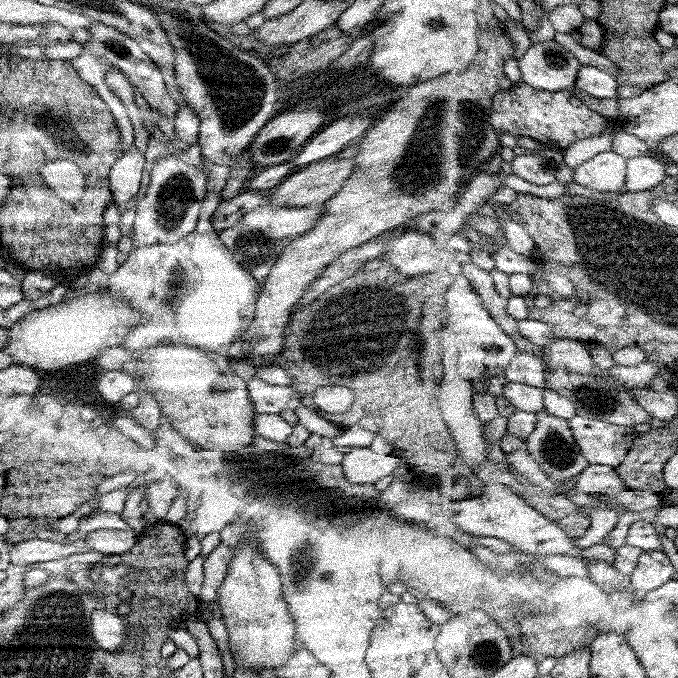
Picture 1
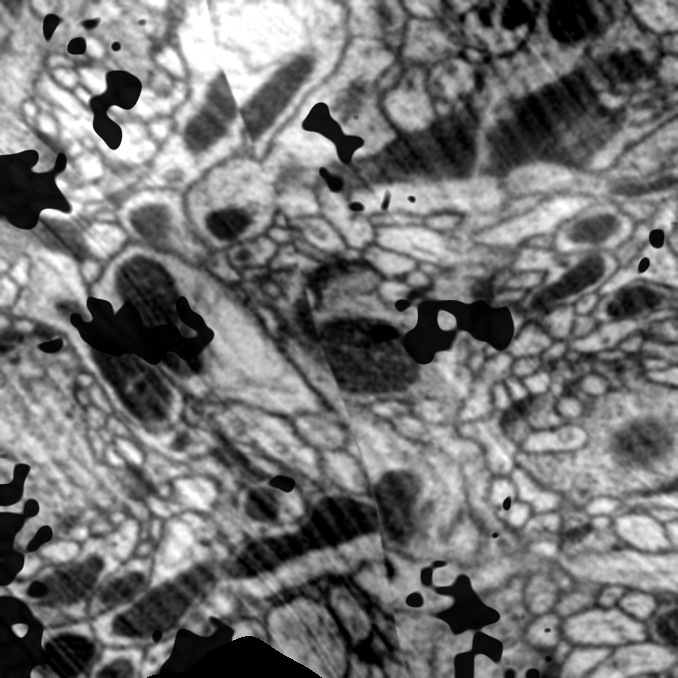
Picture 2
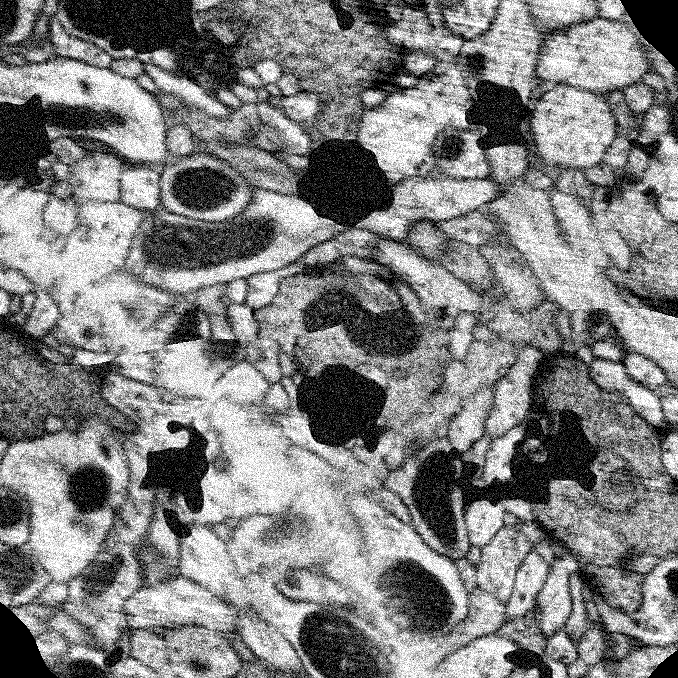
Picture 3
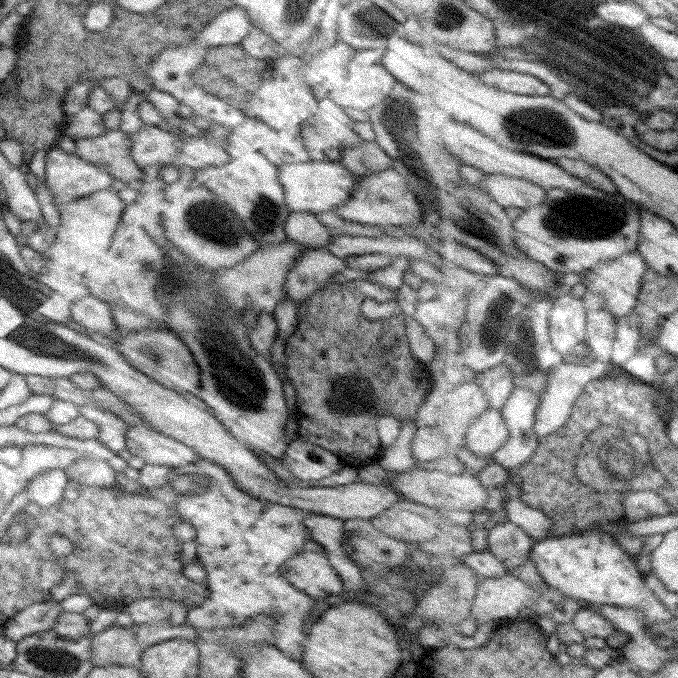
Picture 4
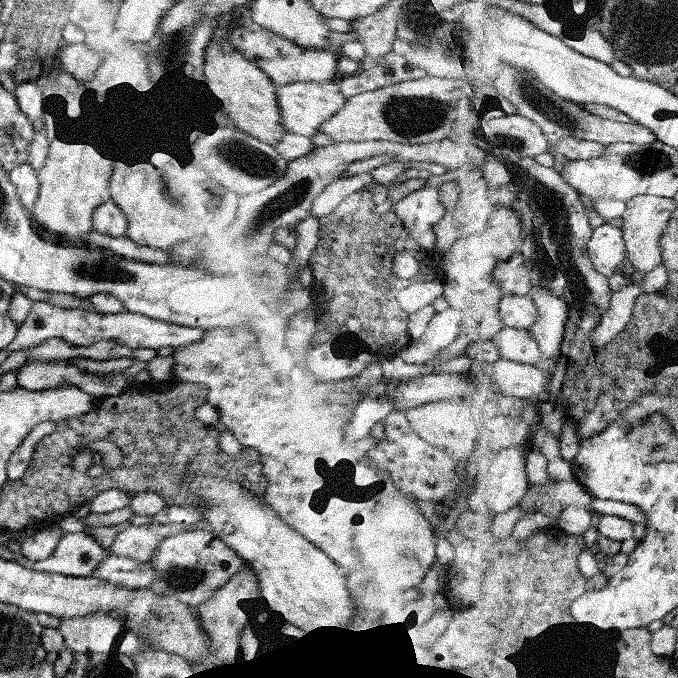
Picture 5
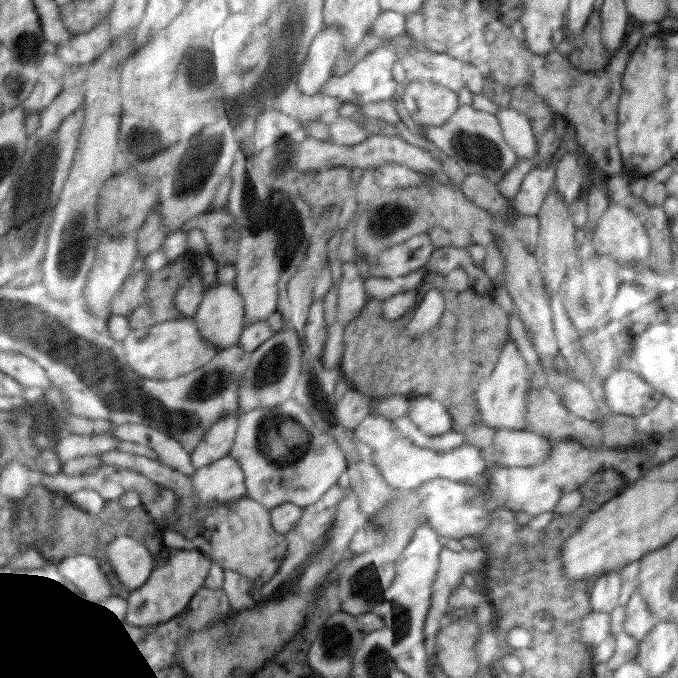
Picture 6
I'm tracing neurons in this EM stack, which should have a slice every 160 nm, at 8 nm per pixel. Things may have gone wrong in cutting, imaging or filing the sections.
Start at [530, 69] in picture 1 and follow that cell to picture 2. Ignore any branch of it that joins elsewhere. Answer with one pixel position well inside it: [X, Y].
[604, 626]

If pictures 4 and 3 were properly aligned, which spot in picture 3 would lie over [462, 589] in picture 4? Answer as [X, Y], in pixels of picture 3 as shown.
[573, 267]

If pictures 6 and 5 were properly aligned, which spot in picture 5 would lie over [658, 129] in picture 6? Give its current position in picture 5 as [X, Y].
[617, 470]

